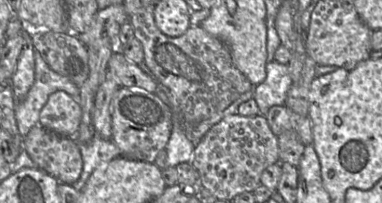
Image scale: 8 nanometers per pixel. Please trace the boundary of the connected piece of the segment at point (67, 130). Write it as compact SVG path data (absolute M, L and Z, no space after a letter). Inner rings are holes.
M67 92L52 93L40 111L39 124L61 136L74 137L78 132L82 110Z

